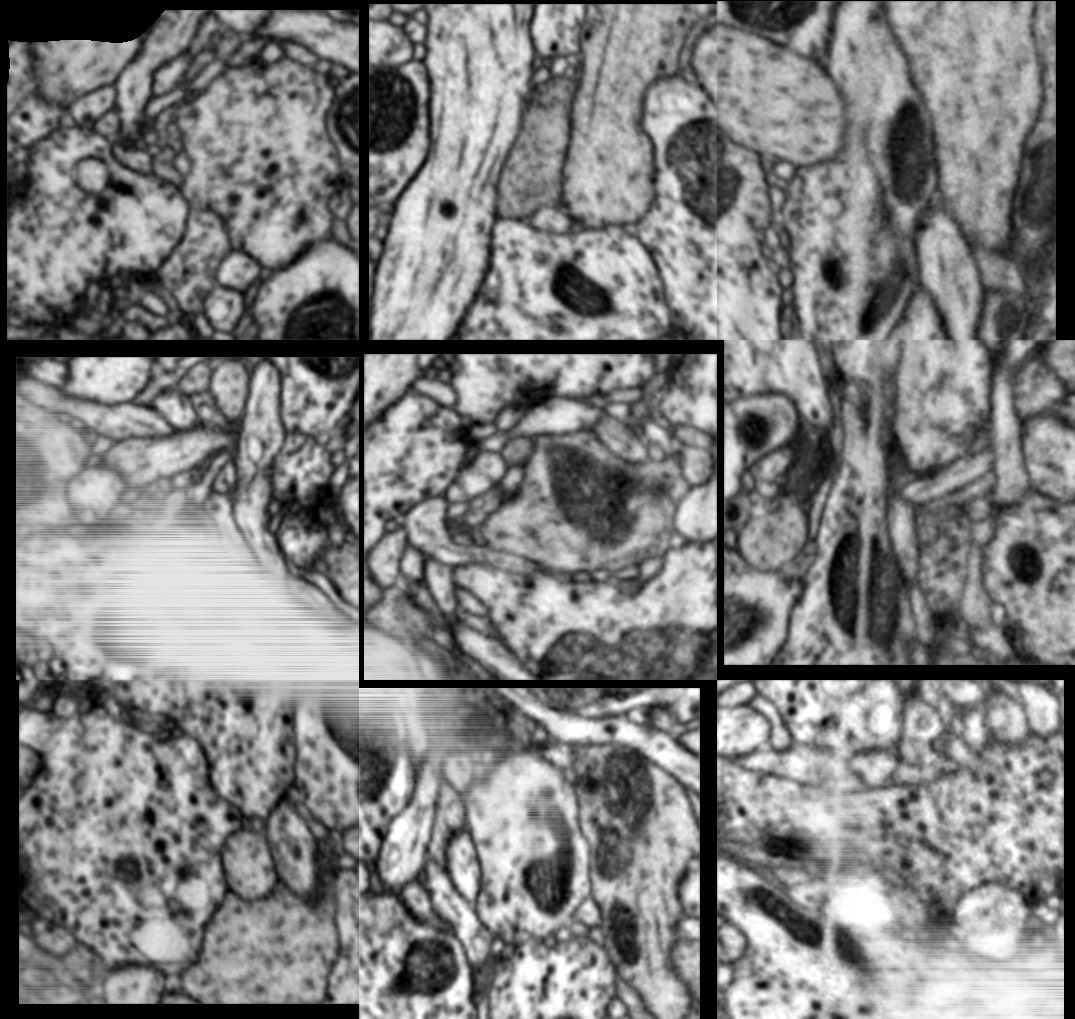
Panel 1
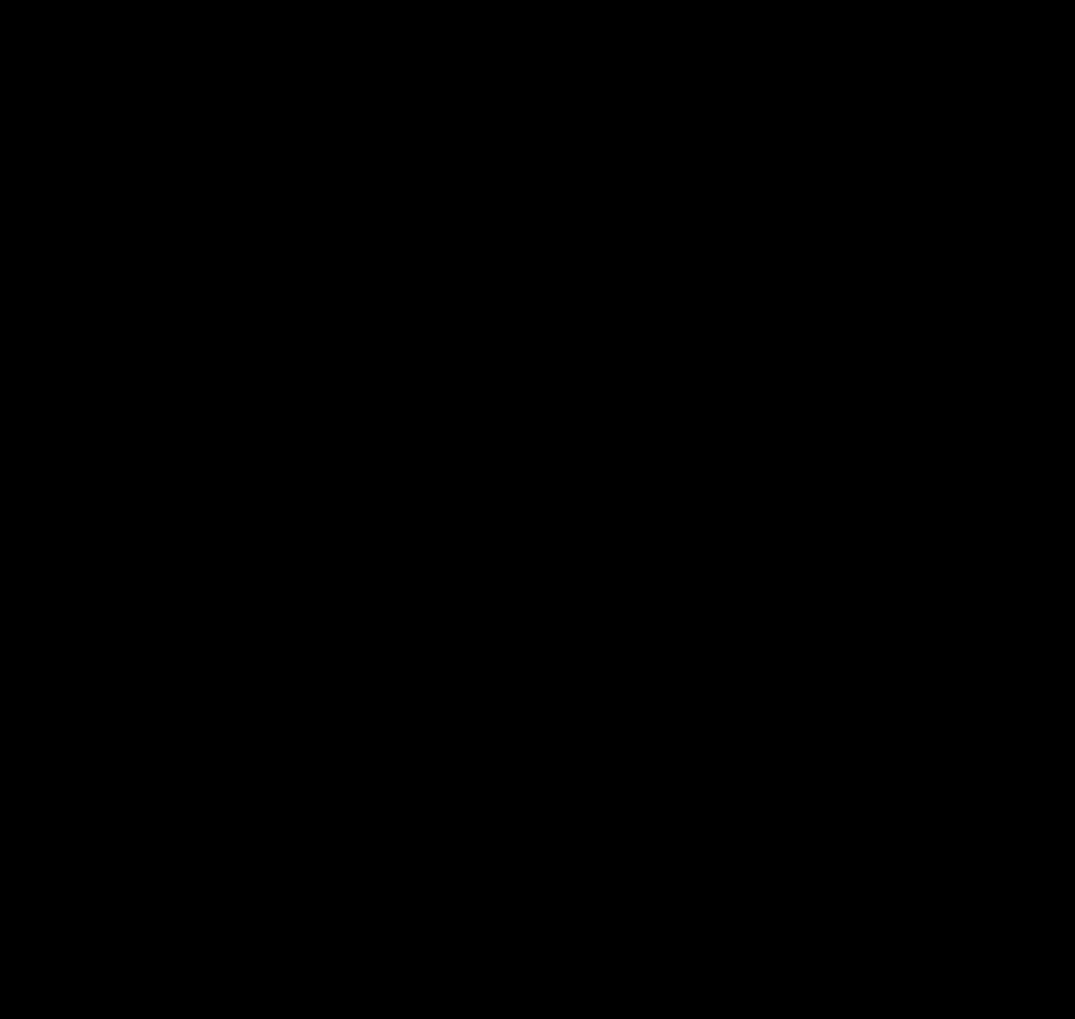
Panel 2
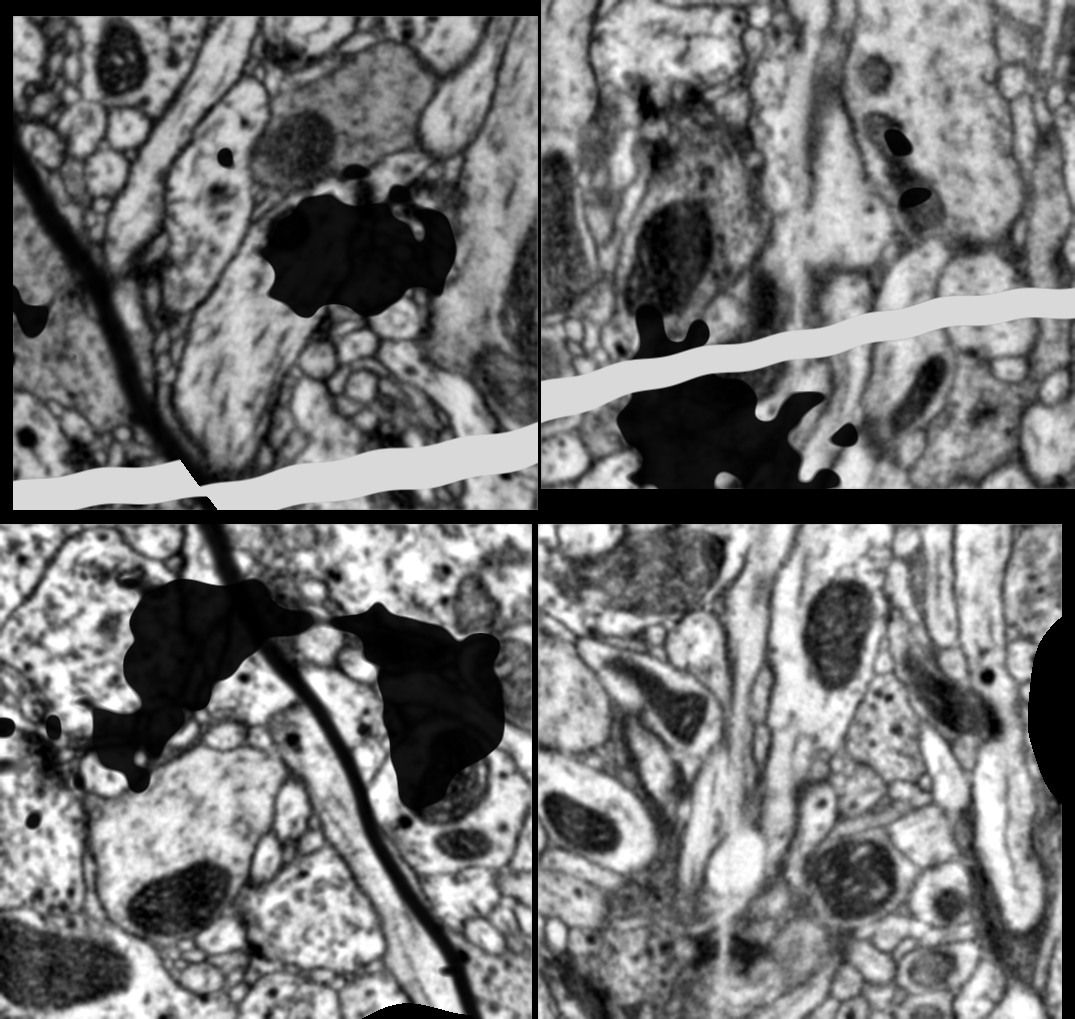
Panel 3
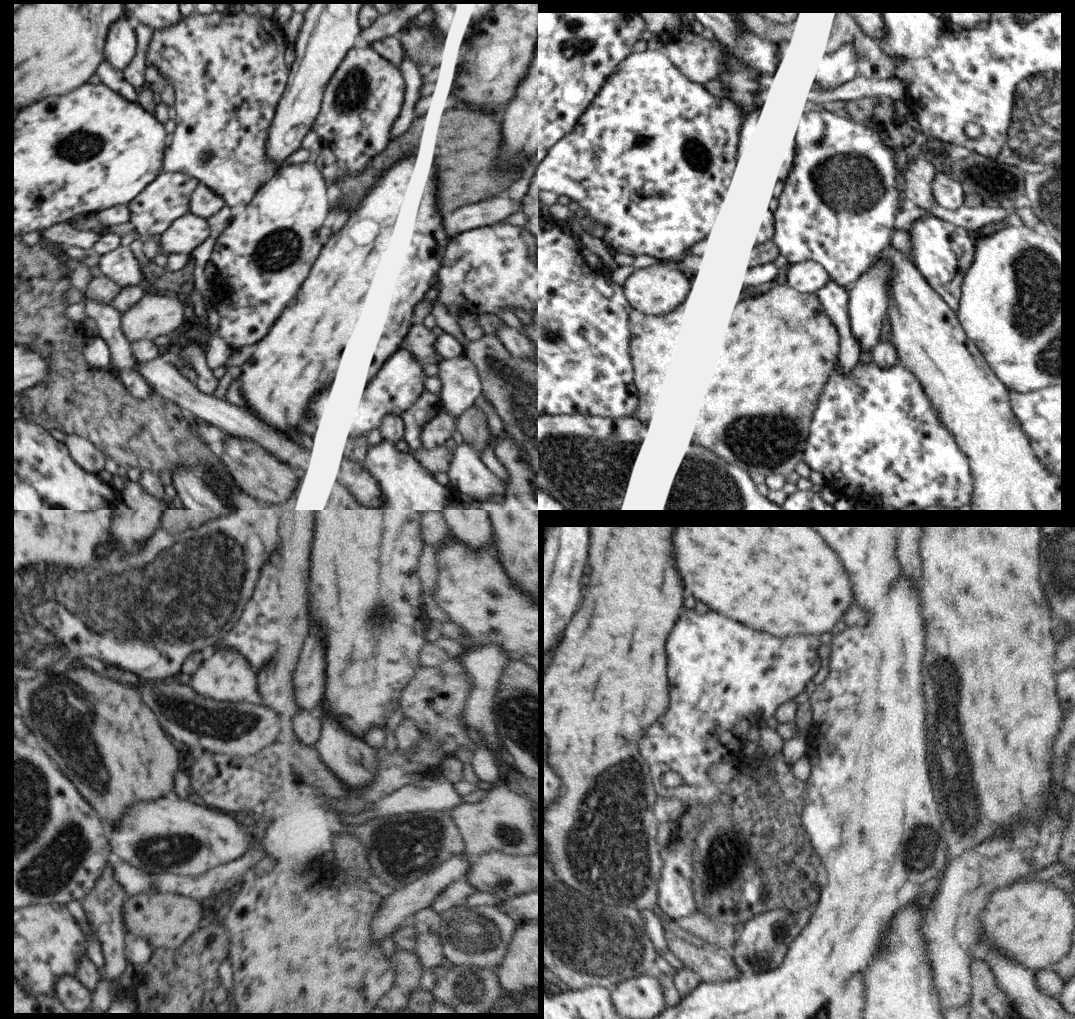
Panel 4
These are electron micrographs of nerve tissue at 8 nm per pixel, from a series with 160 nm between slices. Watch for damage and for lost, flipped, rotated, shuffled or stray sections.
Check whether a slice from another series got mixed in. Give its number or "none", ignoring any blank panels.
none

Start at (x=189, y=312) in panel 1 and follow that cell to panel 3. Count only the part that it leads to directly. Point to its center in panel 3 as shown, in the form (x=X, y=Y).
(x=83, y=123)

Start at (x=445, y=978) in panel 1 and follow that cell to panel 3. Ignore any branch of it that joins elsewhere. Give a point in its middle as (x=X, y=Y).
(x=306, y=912)

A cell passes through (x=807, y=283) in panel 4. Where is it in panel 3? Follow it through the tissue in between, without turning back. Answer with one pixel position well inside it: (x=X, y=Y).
(x=225, y=735)

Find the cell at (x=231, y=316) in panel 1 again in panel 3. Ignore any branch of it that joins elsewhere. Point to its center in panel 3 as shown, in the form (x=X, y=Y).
(x=106, y=172)

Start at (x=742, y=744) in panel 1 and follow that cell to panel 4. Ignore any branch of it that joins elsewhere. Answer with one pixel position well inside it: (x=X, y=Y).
(x=226, y=676)

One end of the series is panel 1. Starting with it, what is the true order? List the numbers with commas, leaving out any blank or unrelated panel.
1, 4, 3

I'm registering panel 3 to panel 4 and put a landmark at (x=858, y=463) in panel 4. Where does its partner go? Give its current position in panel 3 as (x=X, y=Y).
(x=277, y=924)

